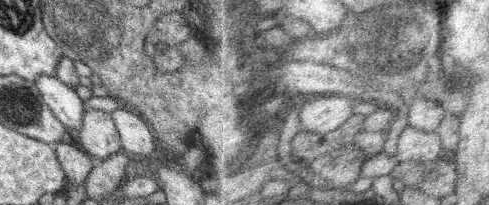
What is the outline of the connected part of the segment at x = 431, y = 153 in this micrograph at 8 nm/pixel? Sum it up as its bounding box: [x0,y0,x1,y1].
[397,126,444,161]

